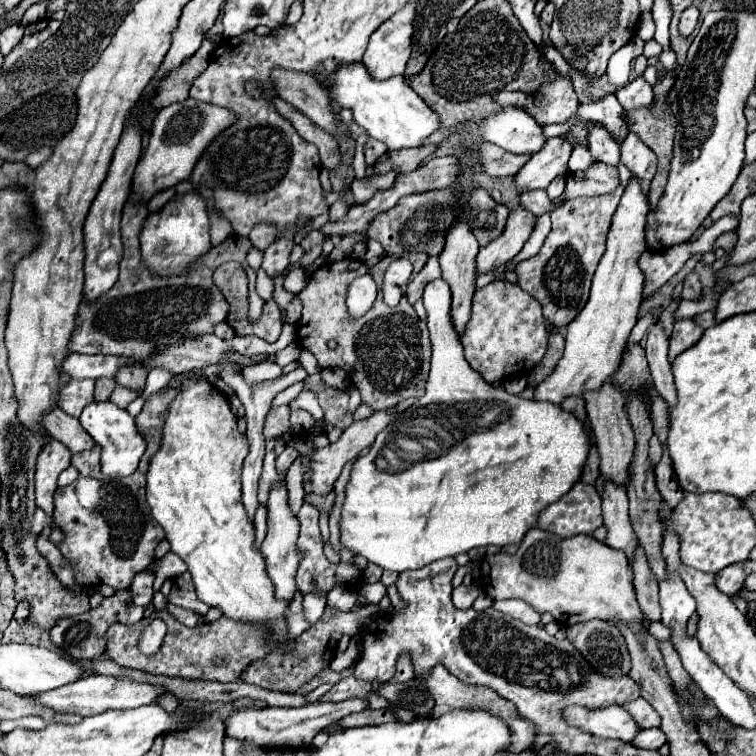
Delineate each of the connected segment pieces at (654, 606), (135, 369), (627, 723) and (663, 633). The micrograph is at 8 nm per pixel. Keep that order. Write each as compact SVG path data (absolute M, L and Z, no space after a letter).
M640 544L634 550L632 570L634 570L634 588L638 594L638 604L640 604L642 612L648 620L660 621L661 607L660 602L658 602L658 580L650 572L646 554L644 554Z
M122 366L118 376L116 376L116 382L132 392L142 392L144 386L146 386L146 376L148 376L148 370L144 366Z
M568 706L562 714L570 726L598 738L618 738L630 742L640 730L636 720L620 706L608 706L600 710Z
M650 622L648 630L650 630L650 634L652 634L658 642L670 640L670 636L672 636L672 630L668 630L668 628L666 628L664 624L660 624L660 622Z

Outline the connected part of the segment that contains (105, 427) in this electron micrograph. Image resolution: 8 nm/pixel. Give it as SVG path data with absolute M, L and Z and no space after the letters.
M92 402L84 408L80 416L82 428L92 436L92 440L102 448L100 470L106 476L130 476L138 468L138 462L146 450L146 440L136 428L136 420L112 402Z

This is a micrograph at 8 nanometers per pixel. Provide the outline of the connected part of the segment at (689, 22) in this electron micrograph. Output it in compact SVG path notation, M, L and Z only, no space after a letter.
M690 6L688 11L691 12L688 12L688 14L682 14L682 18L680 18L680 32L682 32L682 36L686 37L692 34L692 30L696 27L700 15L699 10L694 6Z

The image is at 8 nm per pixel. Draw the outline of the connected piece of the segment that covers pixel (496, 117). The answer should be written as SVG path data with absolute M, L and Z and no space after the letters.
M502 108L478 124L478 134L508 152L536 154L546 138L542 128L522 108Z

